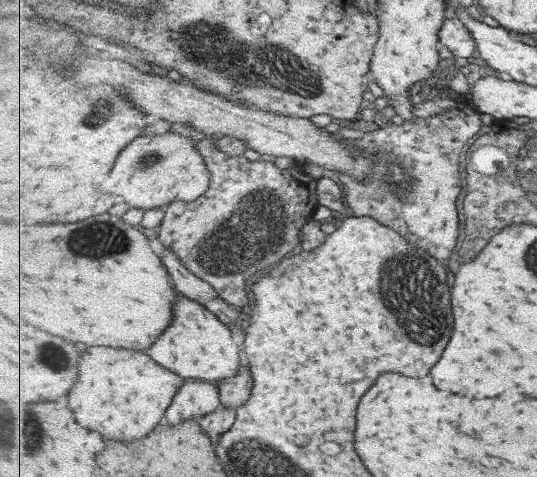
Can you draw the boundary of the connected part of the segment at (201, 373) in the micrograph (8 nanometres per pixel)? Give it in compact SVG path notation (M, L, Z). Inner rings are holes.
M181 295L173 312L173 323L164 335L157 339L149 355L159 365L171 369L185 380L209 381L219 386L219 381L239 375L243 347L236 331L225 324L215 313L211 313L191 297ZM177 311L177 313L175 313Z

